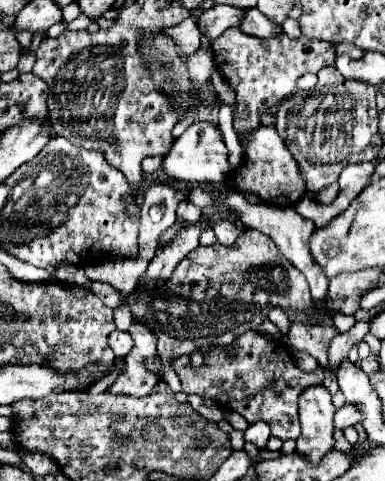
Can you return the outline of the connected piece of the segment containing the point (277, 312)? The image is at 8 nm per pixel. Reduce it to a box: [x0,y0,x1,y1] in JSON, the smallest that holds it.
[269,306,291,334]

